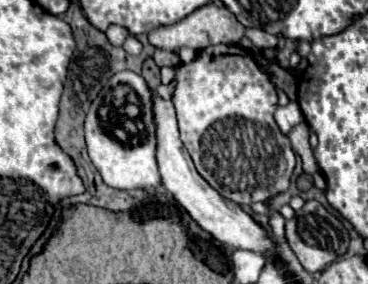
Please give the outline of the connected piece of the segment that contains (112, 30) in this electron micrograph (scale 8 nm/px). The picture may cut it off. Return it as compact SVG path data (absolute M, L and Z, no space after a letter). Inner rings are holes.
M110 25L106 29L106 37L108 41L112 41L112 45L122 45L124 39L128 37L128 31L124 27L118 27L118 25Z

